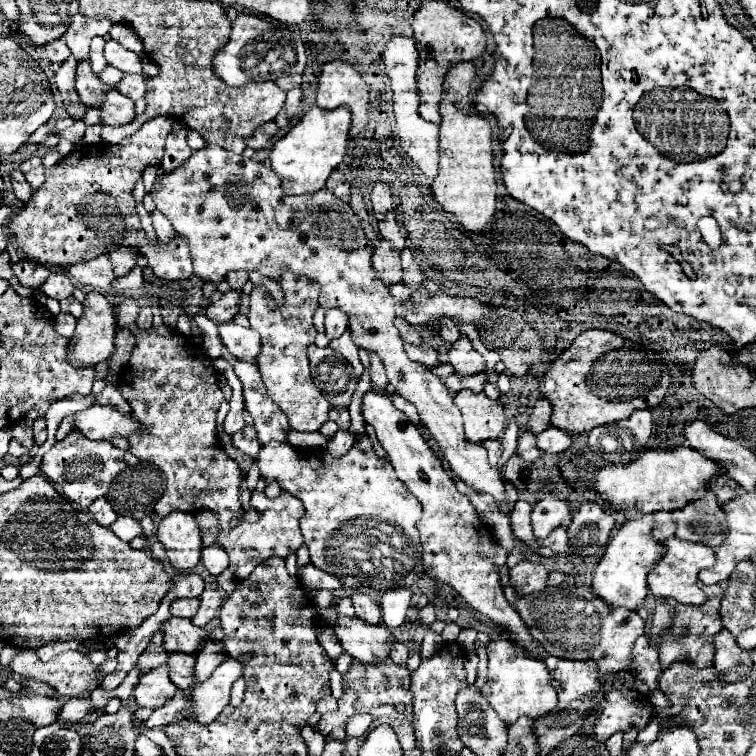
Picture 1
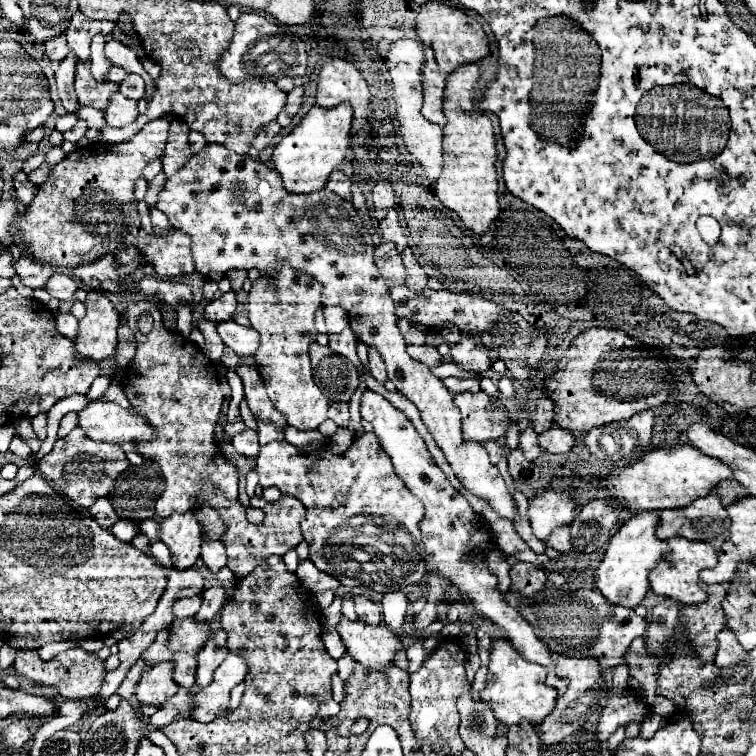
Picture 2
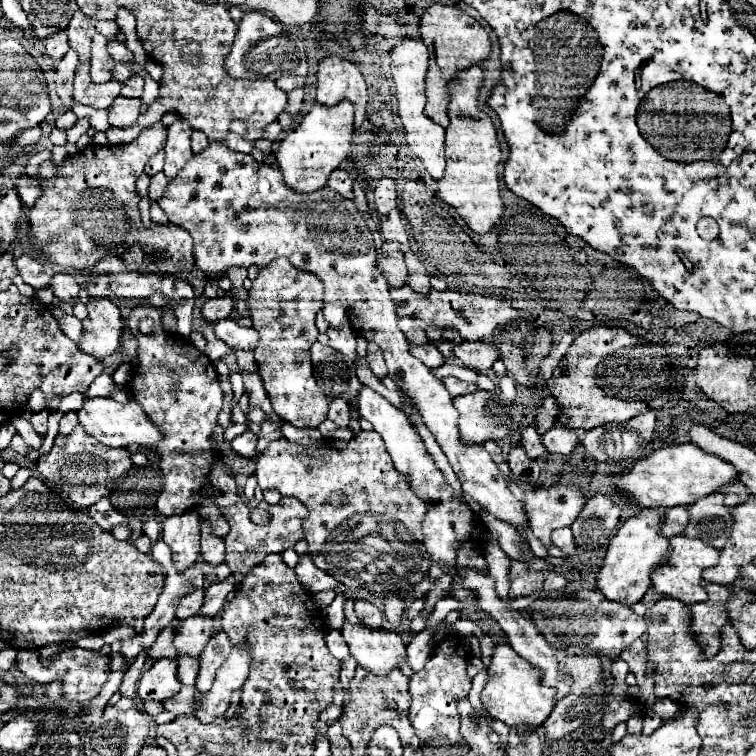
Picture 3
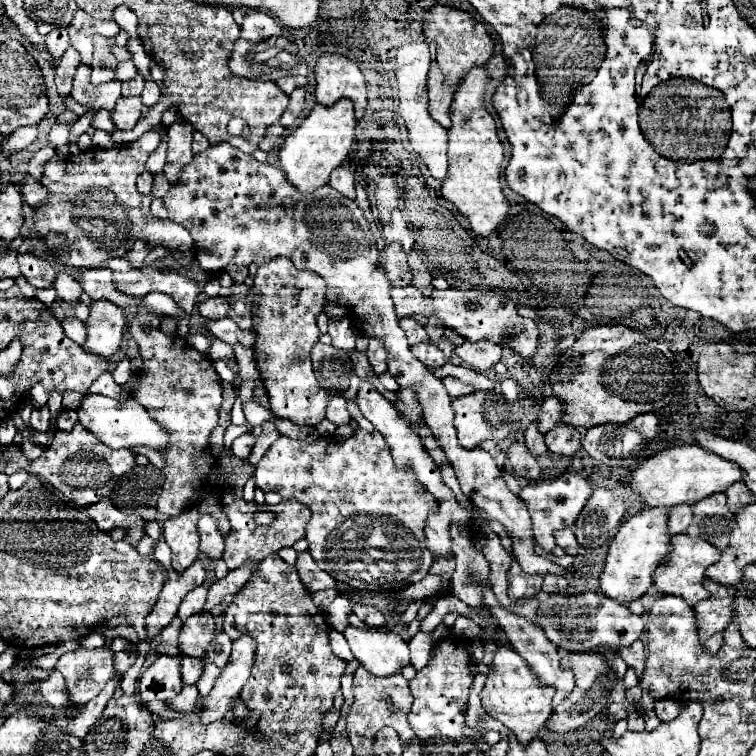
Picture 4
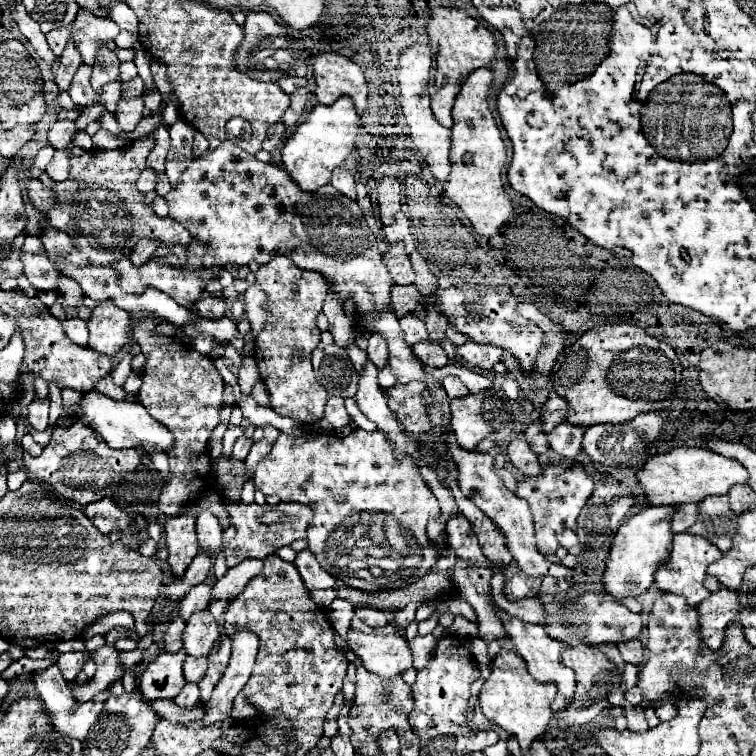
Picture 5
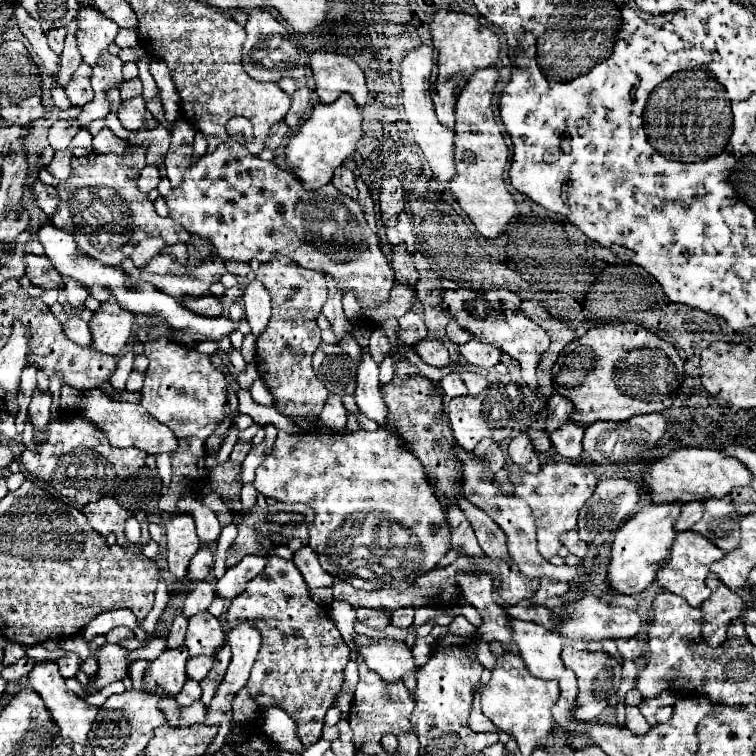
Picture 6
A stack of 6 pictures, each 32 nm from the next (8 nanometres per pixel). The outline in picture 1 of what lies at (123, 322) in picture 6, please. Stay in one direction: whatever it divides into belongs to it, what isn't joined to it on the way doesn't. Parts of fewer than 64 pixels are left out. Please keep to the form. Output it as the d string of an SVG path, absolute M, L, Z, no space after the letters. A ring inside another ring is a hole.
M88 292L84 316L78 320L76 336L70 340L68 360L76 366L94 366L114 352L118 320L110 300L98 292Z

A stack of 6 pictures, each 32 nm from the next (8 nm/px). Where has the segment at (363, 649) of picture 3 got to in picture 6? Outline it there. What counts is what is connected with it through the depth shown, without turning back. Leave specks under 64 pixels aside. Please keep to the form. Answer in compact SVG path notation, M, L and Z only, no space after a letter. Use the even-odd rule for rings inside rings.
M356 634L354 642L358 644L358 652L364 656L368 668L378 672L388 682L400 682L406 674L416 670L410 650L400 640L392 640L392 638L374 640Z

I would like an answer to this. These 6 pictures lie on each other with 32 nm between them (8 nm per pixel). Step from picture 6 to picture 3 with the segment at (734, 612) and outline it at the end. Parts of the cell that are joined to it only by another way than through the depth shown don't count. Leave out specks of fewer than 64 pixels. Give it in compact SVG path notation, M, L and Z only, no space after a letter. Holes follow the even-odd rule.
M712 582L702 584L710 598L706 602L698 602L690 606L692 614L692 632L698 638L698 644L706 652L706 656L716 656L720 650L720 632L728 624L728 596L730 588L728 586L718 586Z

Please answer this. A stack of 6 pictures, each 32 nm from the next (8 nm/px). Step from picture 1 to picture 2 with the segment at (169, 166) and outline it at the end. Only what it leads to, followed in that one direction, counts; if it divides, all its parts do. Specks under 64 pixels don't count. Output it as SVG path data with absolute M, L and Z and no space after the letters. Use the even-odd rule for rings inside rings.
M174 120L170 124L168 142L166 142L164 158L162 158L162 162L164 162L164 174L166 176L174 176L188 162L188 158L192 156L188 134L190 134L190 128L182 120Z

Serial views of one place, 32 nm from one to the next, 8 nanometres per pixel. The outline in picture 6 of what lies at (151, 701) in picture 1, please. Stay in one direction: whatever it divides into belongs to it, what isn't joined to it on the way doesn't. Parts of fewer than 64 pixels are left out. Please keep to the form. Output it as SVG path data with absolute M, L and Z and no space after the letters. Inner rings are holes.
M180 646L180 648L168 648L164 650L158 660L150 662L148 670L146 670L146 692L156 694L154 686L160 684L164 688L164 692L168 694L178 694L186 682L186 672L184 672L184 664L188 662L190 654L188 648Z

